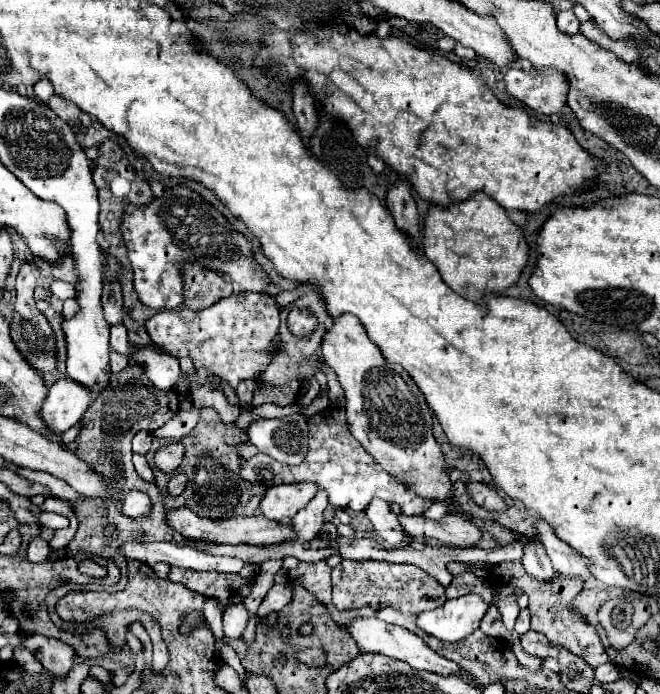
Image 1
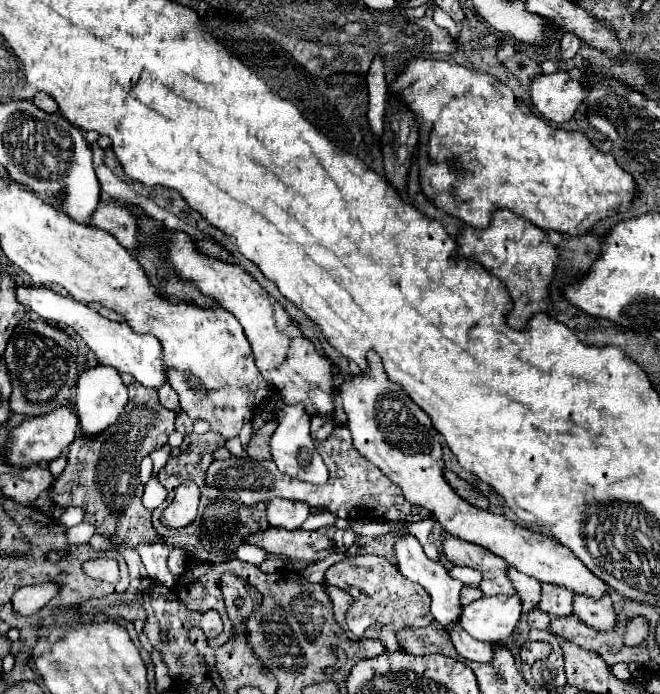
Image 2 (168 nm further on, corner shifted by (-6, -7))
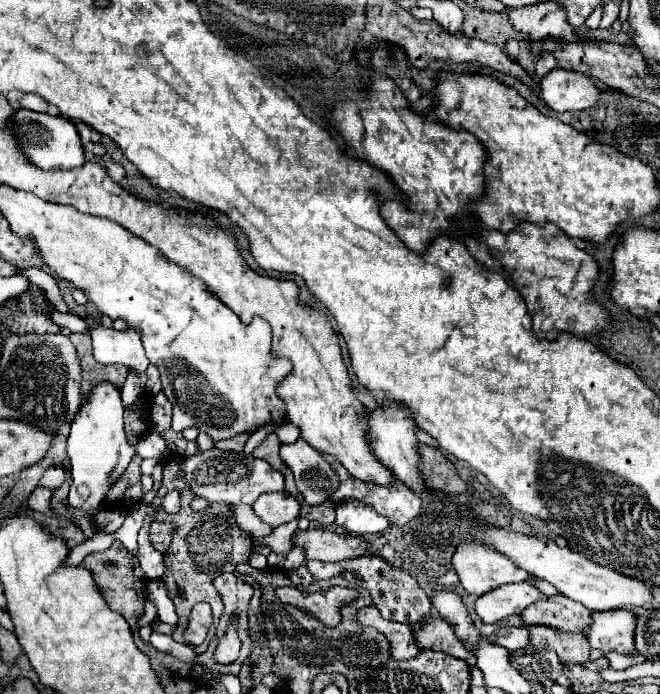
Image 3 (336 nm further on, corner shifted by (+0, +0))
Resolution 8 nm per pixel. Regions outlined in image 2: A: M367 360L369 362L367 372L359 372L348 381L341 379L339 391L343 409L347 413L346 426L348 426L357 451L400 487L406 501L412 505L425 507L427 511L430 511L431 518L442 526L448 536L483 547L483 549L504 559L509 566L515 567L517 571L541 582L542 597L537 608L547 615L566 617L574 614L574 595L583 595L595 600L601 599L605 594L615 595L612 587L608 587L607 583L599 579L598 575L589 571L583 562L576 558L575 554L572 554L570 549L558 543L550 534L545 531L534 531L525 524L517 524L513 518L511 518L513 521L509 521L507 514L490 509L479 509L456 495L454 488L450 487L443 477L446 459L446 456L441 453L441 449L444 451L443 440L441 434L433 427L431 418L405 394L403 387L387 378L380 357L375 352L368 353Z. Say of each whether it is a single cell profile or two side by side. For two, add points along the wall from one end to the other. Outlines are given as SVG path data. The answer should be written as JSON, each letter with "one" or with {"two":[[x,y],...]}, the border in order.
{"A":{"two":[[542,583],[546,582],[563,586],[574,594]]}}

